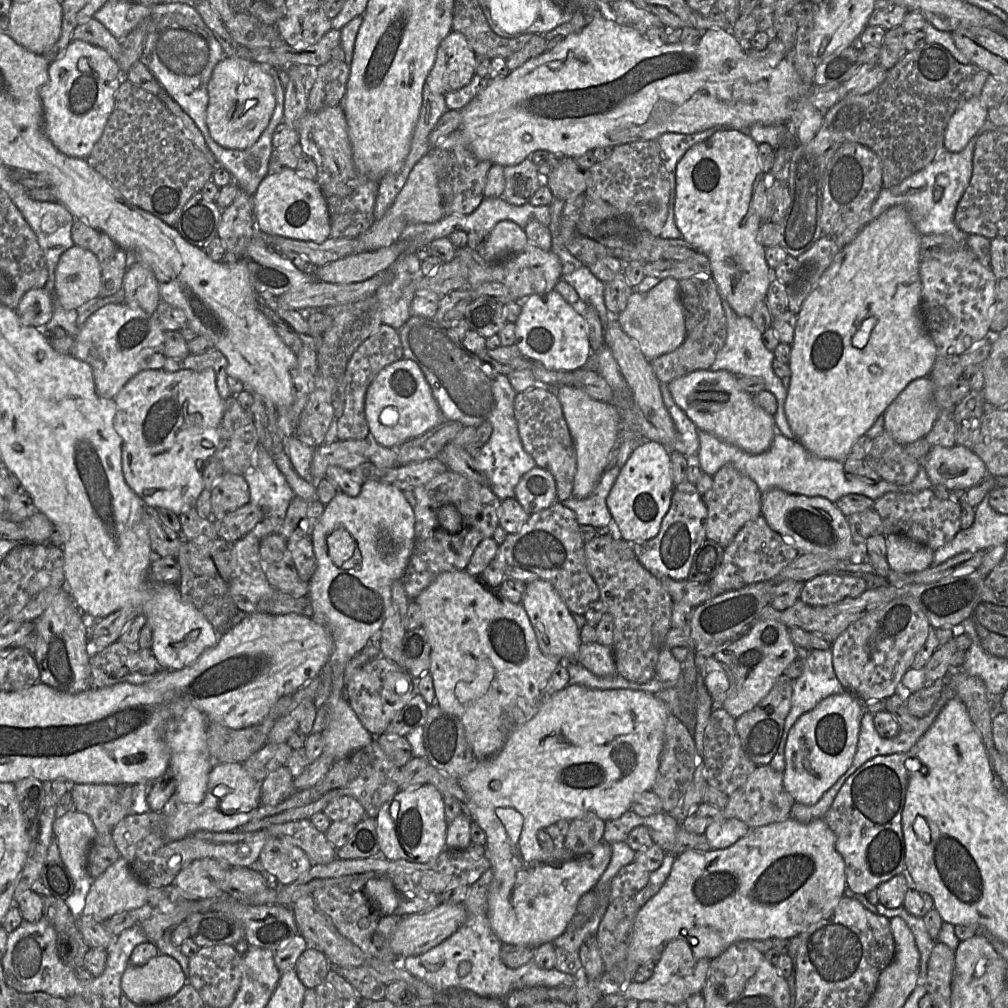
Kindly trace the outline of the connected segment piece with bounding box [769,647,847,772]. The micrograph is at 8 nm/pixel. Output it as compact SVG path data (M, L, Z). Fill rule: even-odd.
M832 647L827 650L813 649L810 655L803 660L803 671L800 677L794 680L793 695L791 702L791 709L786 717L783 735L778 747L778 750L774 757L772 758L769 765L778 772L783 772L785 770L785 747L788 739L788 734L793 725L796 723L797 719L804 713L812 710L816 705L825 699L826 697L839 694L844 691L842 684L837 678L832 661Z

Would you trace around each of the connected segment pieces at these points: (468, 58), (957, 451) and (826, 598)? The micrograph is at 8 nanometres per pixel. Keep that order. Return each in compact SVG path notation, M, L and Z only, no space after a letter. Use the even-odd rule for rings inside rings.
M451 31L440 43L434 65L425 84L436 94L446 95L457 91L472 80L476 66L476 54L467 38Z
M933 446L922 465L932 485L941 484L949 490L969 489L988 474L985 463L969 448Z
M824 573L806 581L800 594L800 600L811 606L826 606L846 598L856 598L868 589L867 581L849 574Z

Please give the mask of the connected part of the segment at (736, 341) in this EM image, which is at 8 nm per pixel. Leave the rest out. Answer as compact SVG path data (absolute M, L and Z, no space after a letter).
M722 299L721 302L727 321L727 338L709 370L725 370L735 376L763 378L765 390L771 392L777 401L777 411L774 414L774 420L778 433L781 433L788 439L796 440L795 434L791 430L785 414L784 406L787 390L784 388L782 380L775 374L772 367L772 362L775 358L774 352L765 347L762 340L762 333L755 327L750 317L737 315L726 300Z

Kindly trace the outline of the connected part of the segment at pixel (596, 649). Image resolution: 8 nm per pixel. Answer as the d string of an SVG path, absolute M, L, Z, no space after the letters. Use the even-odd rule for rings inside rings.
M599 642L582 643L576 661L596 676L609 677L617 674L611 646Z

